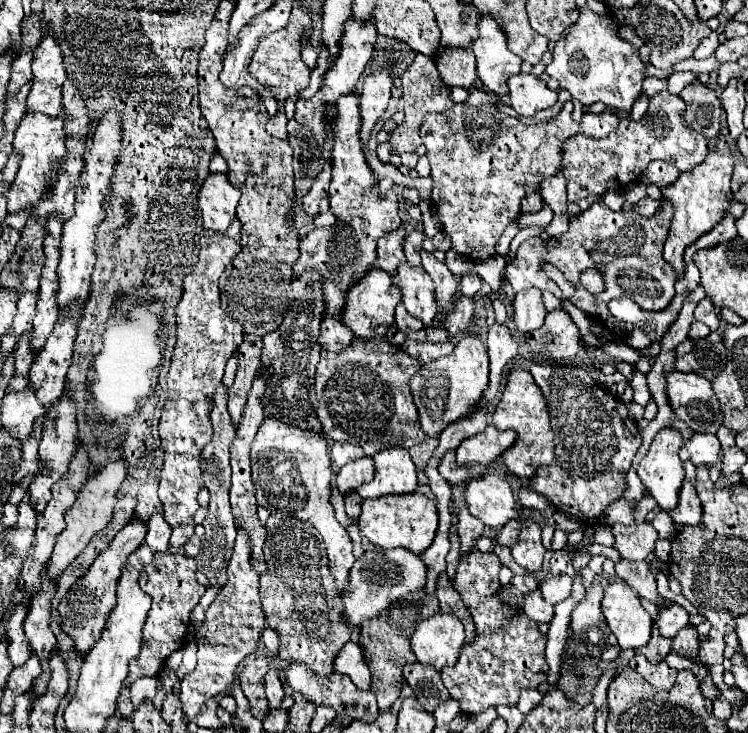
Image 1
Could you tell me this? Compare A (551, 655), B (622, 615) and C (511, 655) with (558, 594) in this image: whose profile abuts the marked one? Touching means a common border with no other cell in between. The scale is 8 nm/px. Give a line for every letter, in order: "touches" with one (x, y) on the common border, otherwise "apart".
A: touches (568, 596)
B: apart
C: apart

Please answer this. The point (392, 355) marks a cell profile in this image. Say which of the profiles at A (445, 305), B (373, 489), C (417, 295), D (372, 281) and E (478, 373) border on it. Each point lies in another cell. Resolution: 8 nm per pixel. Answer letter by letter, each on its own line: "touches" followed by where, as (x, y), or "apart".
A: apart
B: touches (409, 454)
C: apart
D: touches (369, 339)
E: touches (416, 406)

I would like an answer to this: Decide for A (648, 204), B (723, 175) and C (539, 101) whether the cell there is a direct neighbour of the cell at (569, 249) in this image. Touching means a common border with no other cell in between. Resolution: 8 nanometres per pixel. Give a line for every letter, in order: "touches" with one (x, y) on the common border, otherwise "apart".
A: touches (649, 216)
B: touches (666, 238)
C: apart

